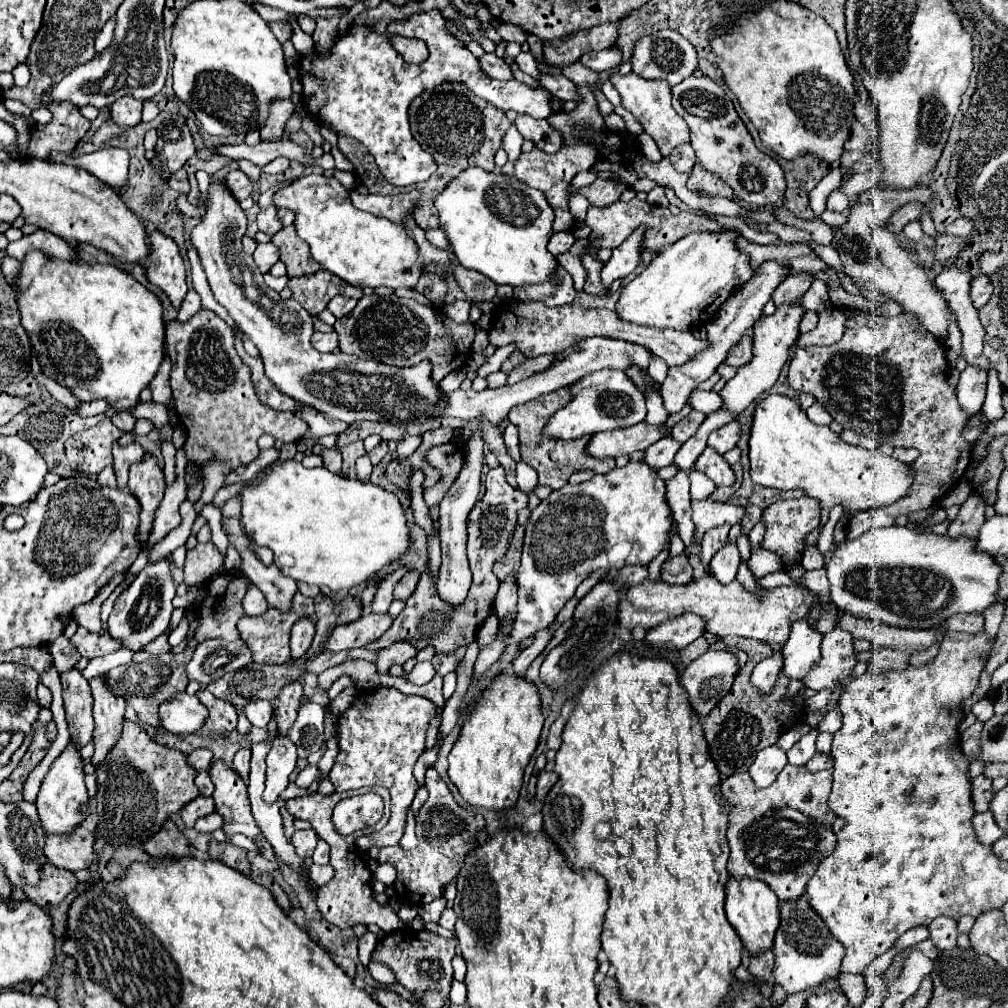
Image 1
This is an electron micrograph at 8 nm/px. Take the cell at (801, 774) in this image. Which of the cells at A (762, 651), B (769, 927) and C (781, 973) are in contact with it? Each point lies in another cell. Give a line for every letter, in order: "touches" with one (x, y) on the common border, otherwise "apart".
A: touches (735, 773)
B: touches (763, 883)
C: touches (793, 900)

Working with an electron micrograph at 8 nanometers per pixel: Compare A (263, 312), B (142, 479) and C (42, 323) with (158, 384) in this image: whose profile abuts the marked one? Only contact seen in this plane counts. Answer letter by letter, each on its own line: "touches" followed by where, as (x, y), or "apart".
A: apart
B: apart
C: touches (157, 370)

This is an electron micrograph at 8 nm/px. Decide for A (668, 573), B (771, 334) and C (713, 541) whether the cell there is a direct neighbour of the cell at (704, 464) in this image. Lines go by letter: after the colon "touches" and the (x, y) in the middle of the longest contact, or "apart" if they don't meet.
A: apart
B: touches (698, 457)
C: apart

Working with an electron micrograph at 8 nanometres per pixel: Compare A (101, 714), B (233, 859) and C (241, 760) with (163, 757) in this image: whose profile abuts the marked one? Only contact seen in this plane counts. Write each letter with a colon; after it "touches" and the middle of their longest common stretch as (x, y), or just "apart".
A: touches (114, 745)
B: apart
C: apart

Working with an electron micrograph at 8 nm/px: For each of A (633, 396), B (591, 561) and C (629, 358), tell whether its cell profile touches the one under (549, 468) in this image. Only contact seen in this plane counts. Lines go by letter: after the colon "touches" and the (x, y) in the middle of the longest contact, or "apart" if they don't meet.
A: touches (553, 415)
B: touches (605, 473)
C: touches (535, 398)

